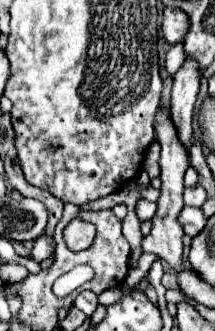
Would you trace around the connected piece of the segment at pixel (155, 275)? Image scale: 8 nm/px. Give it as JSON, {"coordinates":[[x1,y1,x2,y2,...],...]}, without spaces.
{"coordinates":[[156,260,156,262,154,262,154,266,152,266,152,268,150,268,150,272,148,272,148,280,150,280,152,288,154,288,154,290,156,290,156,294,158,294,158,308,160,308,160,312,164,312,164,310,166,310,166,300,164,300,164,292,166,292,166,288,164,288,164,286,162,286,162,282,160,282,162,274,164,274,162,264,160,264,160,260]]}

